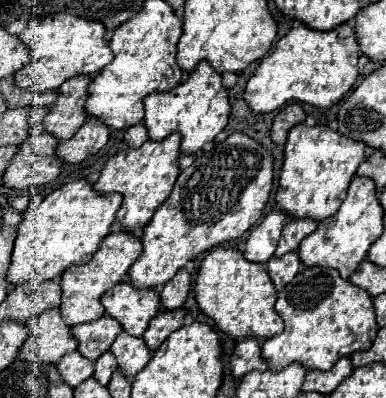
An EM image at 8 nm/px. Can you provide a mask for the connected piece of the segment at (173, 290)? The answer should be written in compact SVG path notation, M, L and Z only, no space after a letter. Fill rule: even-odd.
M182 267L168 283L160 287L160 303L162 309L178 309L188 299L188 293L192 289L192 275Z

